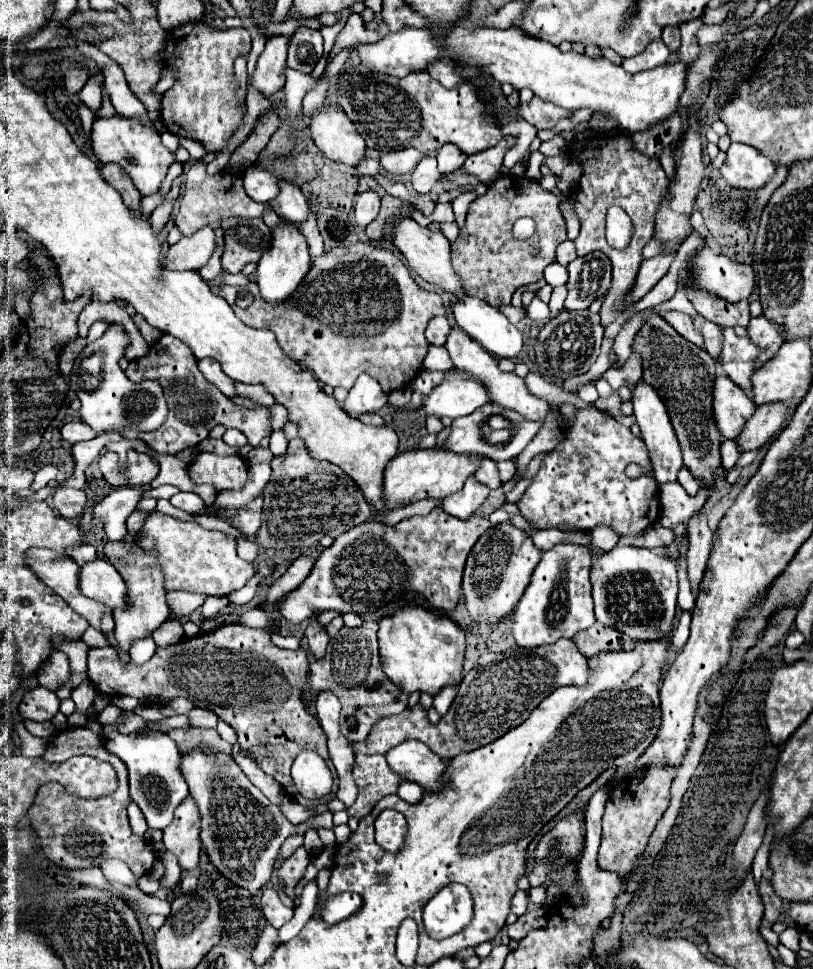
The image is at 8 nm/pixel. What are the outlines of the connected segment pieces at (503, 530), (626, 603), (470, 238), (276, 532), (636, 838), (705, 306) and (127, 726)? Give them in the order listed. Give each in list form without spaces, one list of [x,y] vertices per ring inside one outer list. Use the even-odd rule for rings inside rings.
[[[511,522],[491,526],[477,540],[477,544],[467,556],[463,574],[463,594],[469,616],[473,618],[473,624],[477,624],[475,632],[479,638],[487,638],[493,626],[497,626],[505,616],[511,614],[531,580],[539,556],[541,550],[537,550],[531,538],[523,530],[515,528]]]
[[[615,546],[599,558],[599,566],[591,572],[595,616],[601,624],[617,628],[631,640],[671,638],[677,612],[677,578],[679,558],[657,554],[649,548]]]
[[[509,174],[493,180],[487,188],[487,194],[477,196],[471,202],[465,228],[451,246],[451,262],[455,272],[459,272],[463,278],[469,296],[481,298],[499,308],[511,302],[511,296],[519,286],[543,278],[545,266],[555,262],[555,250],[565,240],[567,228],[559,210],[559,198],[535,180]],[[521,216],[531,216],[537,224],[535,234],[525,242],[515,240],[511,234],[513,222]],[[533,246],[539,250],[535,256],[531,254]]]
[[[293,438],[285,456],[271,462],[273,476],[265,486],[263,522],[255,536],[261,548],[311,548],[321,536],[337,538],[349,528],[363,524],[371,514],[361,488],[337,464],[311,458],[303,440]]]
[[[651,766],[641,780],[621,782],[609,796],[603,814],[603,836],[599,848],[599,868],[611,872],[631,872],[637,856],[645,850],[655,824],[669,806],[669,788],[675,778],[673,768]]]
[[[687,288],[687,298],[695,306],[695,310],[715,322],[717,326],[743,326],[749,324],[749,302],[735,302],[727,304],[725,300],[713,300],[713,296],[707,296],[707,292],[695,292],[695,288]]]
[[[125,714],[125,722],[119,726],[119,732],[123,734],[131,734],[131,732],[139,732],[139,730],[147,730],[147,722],[137,716],[137,714]]]

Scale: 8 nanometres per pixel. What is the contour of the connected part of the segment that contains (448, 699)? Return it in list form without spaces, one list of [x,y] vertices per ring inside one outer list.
[[[445,688],[445,692],[439,692],[439,696],[435,696],[433,708],[439,712],[439,716],[445,716],[447,714],[447,710],[449,710],[455,694],[457,694],[455,688]]]

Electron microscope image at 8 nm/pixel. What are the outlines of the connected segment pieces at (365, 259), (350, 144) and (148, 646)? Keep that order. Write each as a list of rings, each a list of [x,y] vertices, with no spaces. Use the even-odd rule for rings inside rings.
[[[357,242],[349,248],[335,248],[319,256],[319,260],[315,260],[311,270],[303,278],[299,292],[295,292],[295,296],[291,296],[287,304],[267,304],[265,300],[261,300],[255,282],[249,282],[245,288],[211,284],[211,290],[229,302],[229,306],[243,324],[251,328],[271,330],[277,336],[281,350],[295,362],[305,364],[315,374],[317,380],[321,380],[323,384],[331,384],[333,388],[341,386],[345,390],[353,386],[353,382],[361,372],[373,376],[381,384],[385,394],[409,386],[411,380],[421,372],[423,360],[427,356],[429,342],[425,338],[425,328],[429,320],[447,314],[439,294],[421,288],[413,280],[407,266],[391,250],[377,248],[371,242]],[[239,292],[249,292],[253,296],[251,306],[247,308],[237,306],[235,300]]]
[[[341,108],[315,110],[309,128],[315,146],[329,160],[355,168],[367,154],[365,140]]]
[[[143,638],[143,640],[135,640],[129,656],[131,656],[131,662],[143,664],[153,656],[153,652],[155,652],[155,642],[151,638]]]

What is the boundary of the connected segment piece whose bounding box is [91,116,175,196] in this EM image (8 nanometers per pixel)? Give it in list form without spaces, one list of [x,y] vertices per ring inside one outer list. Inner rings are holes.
[[[113,116],[107,120],[97,118],[93,122],[93,130],[91,130],[91,144],[93,144],[95,156],[103,164],[107,164],[107,162],[121,164],[127,170],[127,174],[131,176],[135,188],[143,196],[159,192],[159,188],[165,180],[165,174],[167,174],[167,168],[175,160],[175,156],[161,144],[161,136],[155,128],[143,126],[137,120],[127,120],[121,116]]]

